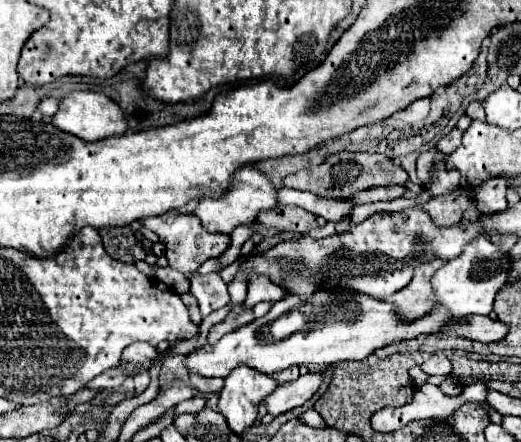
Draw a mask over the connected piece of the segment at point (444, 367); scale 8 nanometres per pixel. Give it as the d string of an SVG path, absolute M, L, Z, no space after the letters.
M433 354L431 358L427 358L423 364L421 364L423 372L433 376L433 374L449 374L451 372L451 362L445 354Z

